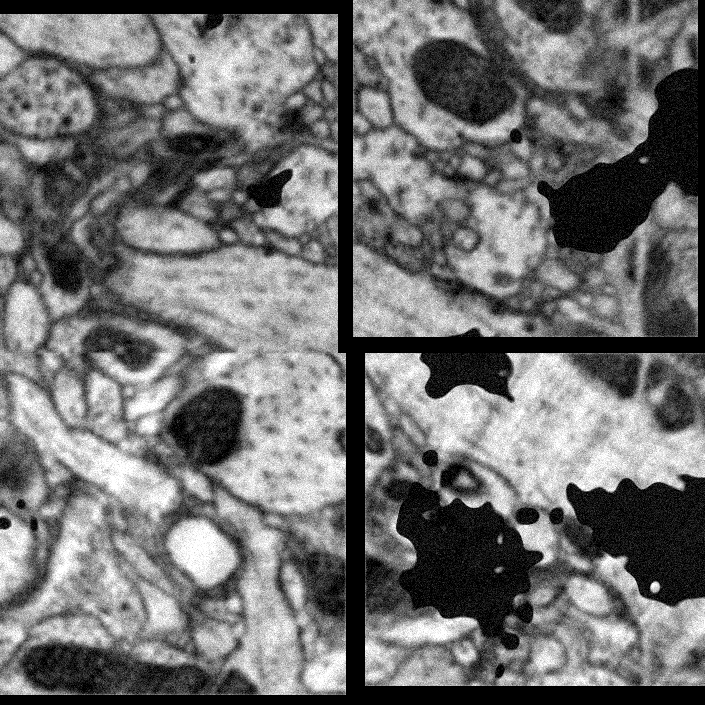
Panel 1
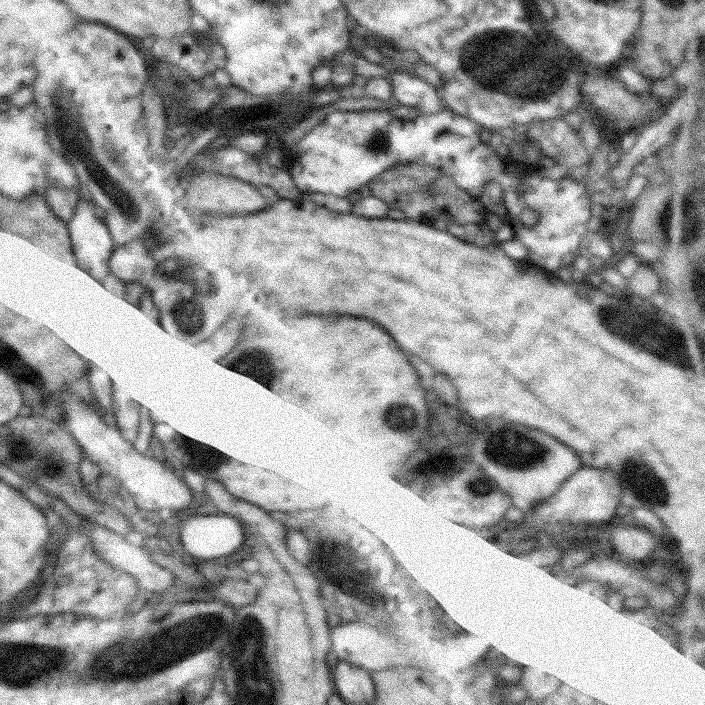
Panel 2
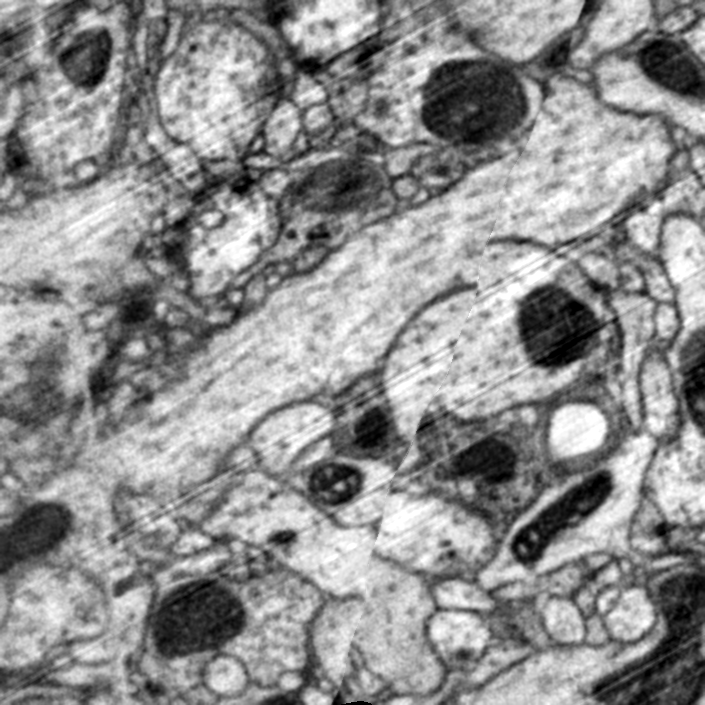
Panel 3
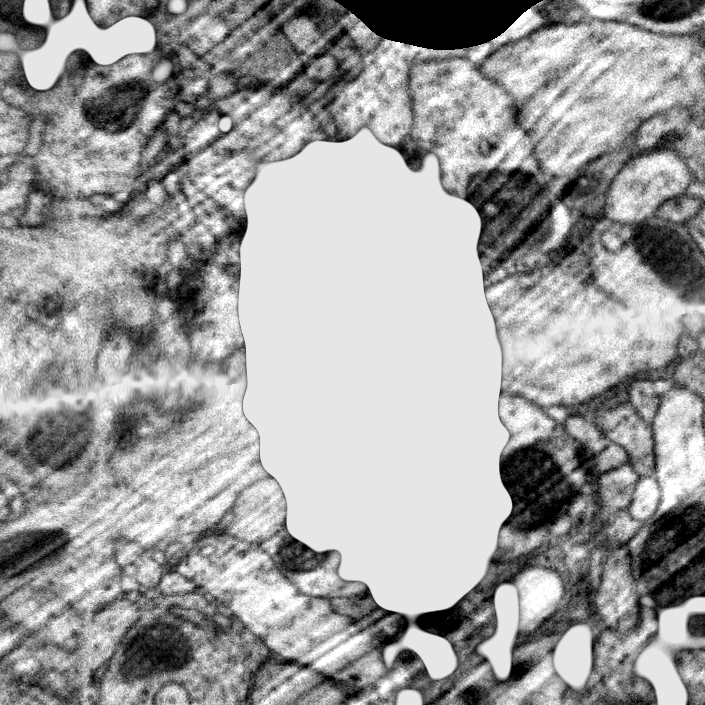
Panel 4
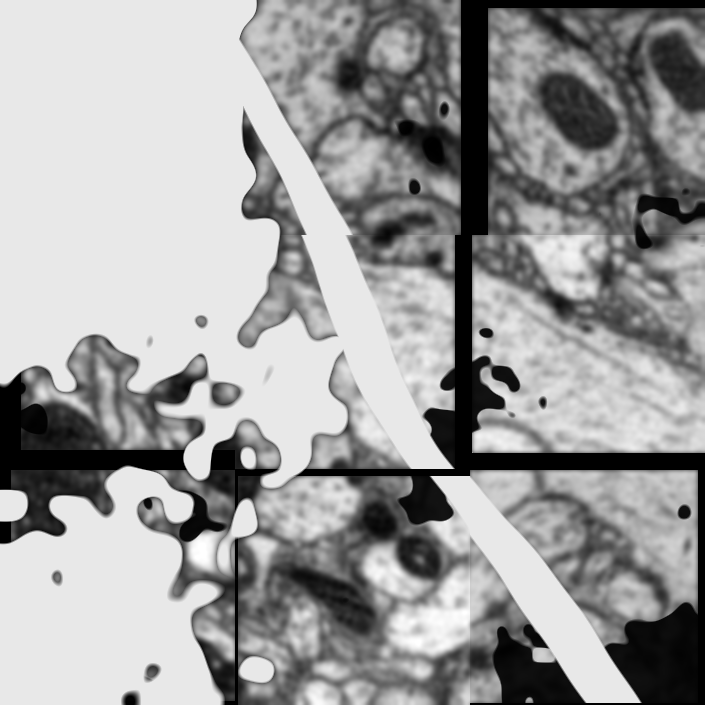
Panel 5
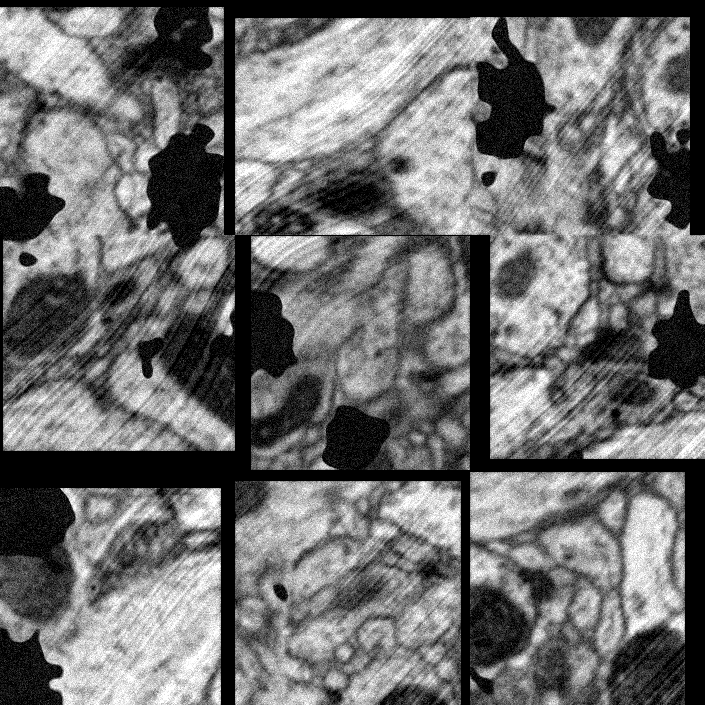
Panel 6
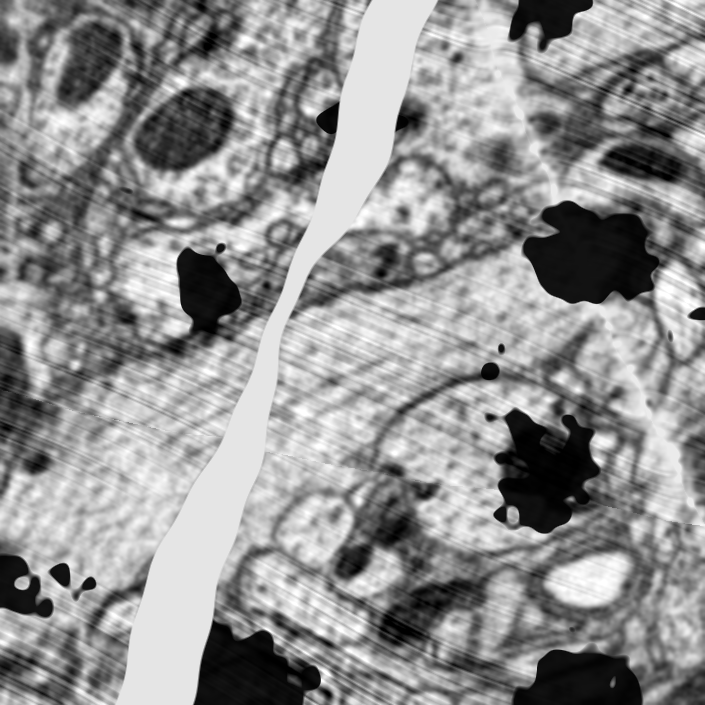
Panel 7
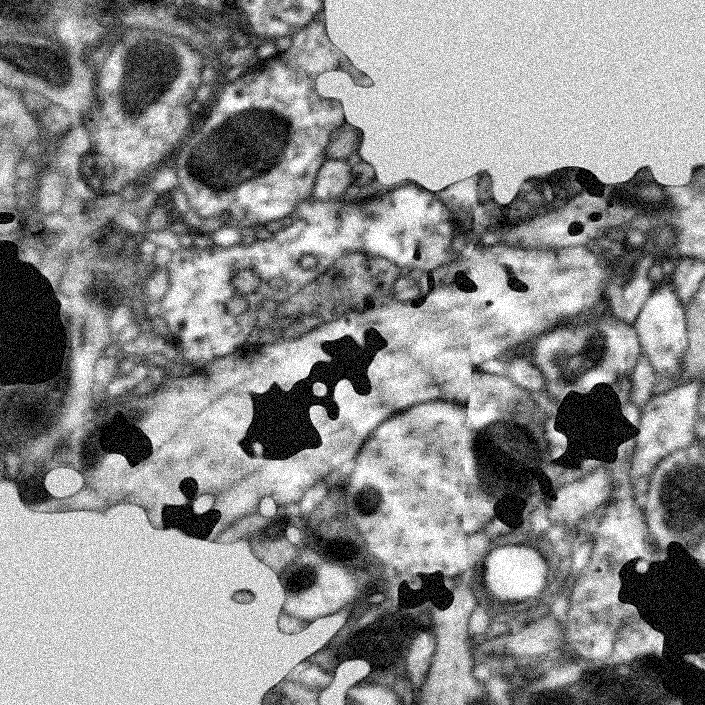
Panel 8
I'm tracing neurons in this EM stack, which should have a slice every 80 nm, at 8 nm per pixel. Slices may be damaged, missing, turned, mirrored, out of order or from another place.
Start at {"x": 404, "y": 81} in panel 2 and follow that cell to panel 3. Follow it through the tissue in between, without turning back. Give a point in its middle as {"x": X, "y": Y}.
{"x": 281, "y": 131}

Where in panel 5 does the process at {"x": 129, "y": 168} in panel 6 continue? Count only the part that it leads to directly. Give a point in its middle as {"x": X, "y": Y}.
{"x": 353, "y": 694}

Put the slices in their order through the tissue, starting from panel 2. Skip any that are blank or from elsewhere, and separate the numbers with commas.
2, 1, 8, 7, 5, 6, 4, 3

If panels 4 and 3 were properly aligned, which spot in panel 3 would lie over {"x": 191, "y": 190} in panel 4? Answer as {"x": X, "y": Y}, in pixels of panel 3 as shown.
{"x": 163, "y": 140}

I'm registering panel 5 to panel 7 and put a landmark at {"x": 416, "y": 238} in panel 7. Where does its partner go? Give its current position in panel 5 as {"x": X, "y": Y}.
{"x": 355, "y": 211}

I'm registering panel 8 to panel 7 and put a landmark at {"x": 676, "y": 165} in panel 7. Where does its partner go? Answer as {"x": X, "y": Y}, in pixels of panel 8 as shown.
{"x": 674, "y": 204}

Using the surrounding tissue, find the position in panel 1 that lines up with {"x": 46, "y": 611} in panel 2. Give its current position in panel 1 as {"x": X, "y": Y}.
{"x": 62, "y": 615}

